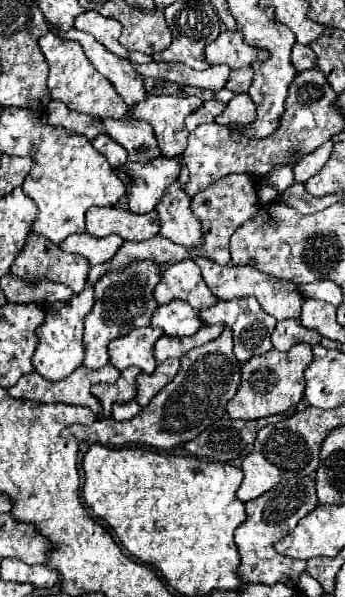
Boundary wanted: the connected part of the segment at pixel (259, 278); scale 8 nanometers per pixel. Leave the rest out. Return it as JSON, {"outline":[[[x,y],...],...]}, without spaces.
{"outline":[[[196,258],[196,264],[202,270],[202,278],[208,284],[208,288],[212,290],[212,294],[220,300],[232,300],[232,298],[246,298],[246,296],[254,296],[260,306],[274,316],[276,320],[286,320],[286,318],[300,318],[300,308],[304,302],[304,296],[298,292],[298,288],[294,286],[294,282],[286,282],[286,280],[278,280],[272,278],[268,274],[258,272],[252,266],[220,266],[208,258]]]}

